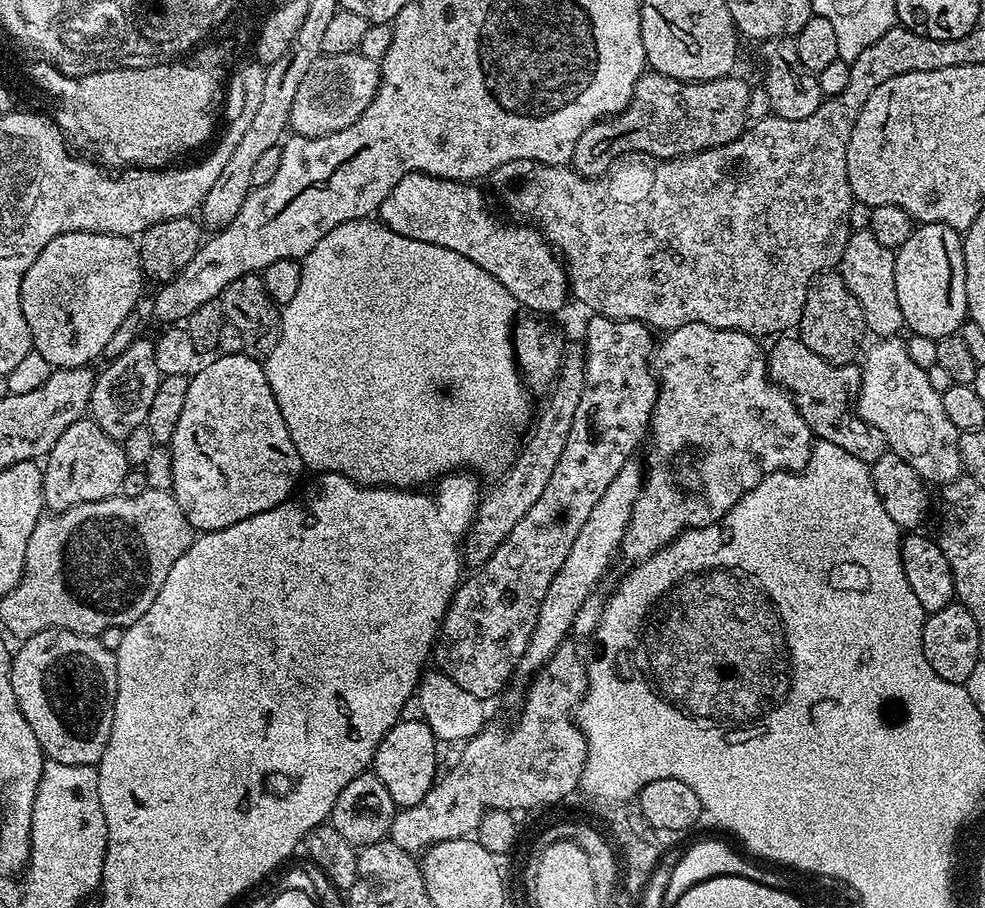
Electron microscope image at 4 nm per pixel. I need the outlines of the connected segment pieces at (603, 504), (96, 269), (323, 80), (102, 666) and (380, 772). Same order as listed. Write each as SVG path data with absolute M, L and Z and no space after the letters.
M635 459L628 460L626 466L622 466L622 470L614 474L614 480L610 482L610 486L606 486L606 492L602 494L602 498L598 498L594 510L590 510L590 518L586 518L582 530L578 530L578 538L574 538L574 546L570 546L570 554L566 554L566 562L562 562L562 570L554 574L554 582L550 582L550 590L546 590L546 598L542 598L542 610L538 610L538 622L534 622L534 634L530 634L530 642L516 667L521 677L524 675L524 678L528 678L539 672L541 666L559 650L561 644L569 639L568 631L570 633L573 631L576 615L580 613L585 604L589 603L591 596L588 595L591 594L592 587L599 582L600 575L612 560L612 555L615 552L617 555L621 549L624 531L628 528L634 502L640 496L640 487L644 484L644 472L641 465L639 468L636 463Z
M73 234L54 238L52 243L47 244L44 250L38 254L36 261L28 267L28 275L22 278L22 286L20 287L22 314L26 314L26 322L30 326L30 334L34 341L34 351L42 354L46 358L46 362L50 362L54 366L91 365L93 363L91 361L92 356L96 358L101 355L101 348L106 346L108 339L114 337L114 330L121 325L123 316L134 311L132 300L136 300L140 296L140 280L142 281L140 250L129 237L109 236L107 234Z
M359 50L333 56L321 54L314 62L314 66L310 66L310 70L306 70L302 83L298 86L298 95L294 97L294 106L290 110L291 131L297 136L318 138L319 136L329 136L338 130L346 130L346 126L358 122L358 118L362 118L366 106L370 106L370 102L374 102L374 94L379 85L379 63L366 58Z
M43 628L38 634L34 634L29 640L23 641L15 649L12 658L12 685L14 686L14 698L18 698L18 706L22 710L22 718L30 722L30 730L34 730L34 738L42 746L45 757L54 762L66 762L66 766L93 766L99 764L102 754L106 750L106 742L110 738L112 719L114 718L114 698L116 697L116 653L106 650L102 642L95 636L83 636L74 634L70 630L61 628Z
M400 720L384 735L382 742L378 742L370 768L382 782L382 786L386 786L390 798L394 798L397 809L418 806L418 802L426 798L426 794L436 783L436 747L436 735L423 720Z

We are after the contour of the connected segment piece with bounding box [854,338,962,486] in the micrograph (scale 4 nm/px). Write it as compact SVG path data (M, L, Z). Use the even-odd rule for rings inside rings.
M880 338L875 343L862 356L860 393L854 405L857 414L874 430L882 430L885 445L897 452L921 480L929 485L948 484L962 472L958 454L960 431L942 406L941 392L930 386L927 368L910 359L910 350L903 339Z

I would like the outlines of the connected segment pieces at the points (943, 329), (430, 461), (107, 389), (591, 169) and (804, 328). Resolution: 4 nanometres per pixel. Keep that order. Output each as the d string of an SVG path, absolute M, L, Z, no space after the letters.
M920 224L913 227L910 238L900 248L895 249L896 261L894 262L894 286L898 286L898 306L902 306L902 318L904 319L905 329L909 333L925 336L931 340L941 340L943 336L955 336L960 331L968 316L968 299L966 298L966 266L964 265L964 241L961 233L955 228L945 224Z
M376 218L351 220L342 226L334 226L334 230L330 230L330 234L326 234L326 238L322 238L318 242L318 246L314 246L314 250L310 250L300 260L300 273L302 282L298 282L298 291L294 294L292 301L283 305L282 308L278 346L274 346L274 350L270 350L267 360L263 361L263 366L266 378L270 382L270 390L274 394L274 402L278 402L278 410L282 410L282 422L286 422L286 430L290 430L290 442L294 442L300 455L300 463L305 469L313 468L313 473L316 474L337 472L350 480L355 480L357 484L416 490L421 486L428 486L424 484L430 483L429 485L431 485L433 481L445 474L456 474L461 470L471 470L476 474L496 471L499 473L511 465L522 437L529 431L530 425L533 423L534 410L532 412L532 404L528 401L530 392L520 375L516 352L512 349L512 329L518 319L518 305L510 294L510 290L506 290L506 286L502 286L502 282L498 282L498 278L486 274L486 270L482 270L482 266L470 262L470 258L466 258L462 254L454 254L454 250L446 250L442 246L434 246L430 242L418 242L414 238L402 238L402 234L394 234L394 230L390 230Z
M139 338L126 350L123 350L118 358L107 361L103 366L105 368L99 369L92 387L92 397L88 399L90 416L98 426L102 426L102 430L106 430L106 434L110 434L110 438L123 442L126 438L130 438L132 431L147 425L150 402L154 398L154 393L157 392L162 379L158 366L154 363L154 343L151 339Z
M645 71L634 86L634 94L628 105L614 116L597 120L586 130L582 130L582 138L574 146L574 154L570 161L581 176L603 178L612 171L621 158L629 154L639 154L645 158L658 160L674 160L678 156L689 156L702 150L710 150L714 146L722 146L726 142L734 142L744 132L749 123L748 117L748 84L739 80L739 75L723 76L710 82L682 82L678 78L666 78L666 74Z
M829 270L820 273L808 285L806 306L802 306L798 339L806 346L810 346L810 350L814 350L814 354L818 354L818 358L826 362L850 364L861 355L860 343L863 342L864 336L866 337L866 329L862 318L862 306L858 306L858 298L850 294L839 271Z

